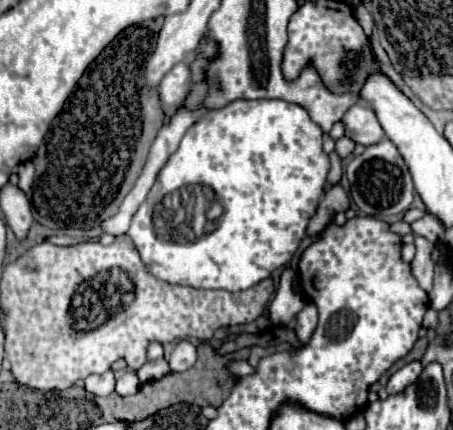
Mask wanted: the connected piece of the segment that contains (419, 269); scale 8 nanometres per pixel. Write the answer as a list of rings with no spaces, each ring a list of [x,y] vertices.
[[[424,237],[414,239],[416,245],[416,257],[412,259],[412,275],[416,277],[418,285],[430,293],[432,290],[432,277],[434,277],[434,261],[432,261],[432,249],[434,245],[426,241]]]

